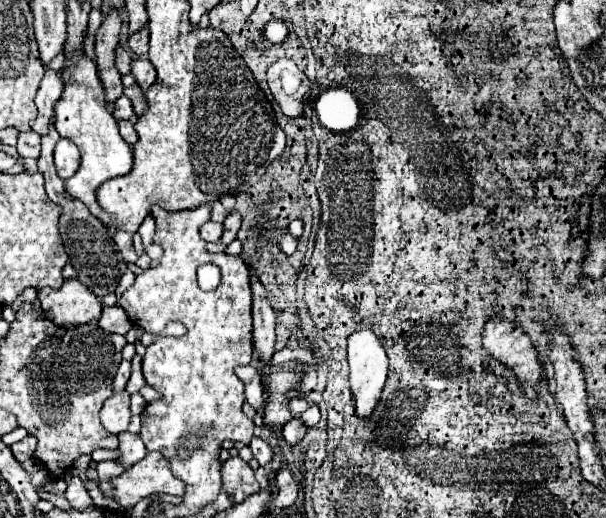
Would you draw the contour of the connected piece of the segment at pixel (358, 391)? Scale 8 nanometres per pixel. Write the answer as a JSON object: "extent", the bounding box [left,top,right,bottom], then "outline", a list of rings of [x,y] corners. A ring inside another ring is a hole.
{"extent":[348,329,388,417],"outline":[[[356,329],[348,337],[348,363],[350,363],[350,389],[356,399],[356,415],[368,417],[380,399],[382,387],[386,381],[386,373],[388,373],[388,357],[374,331]]]}

